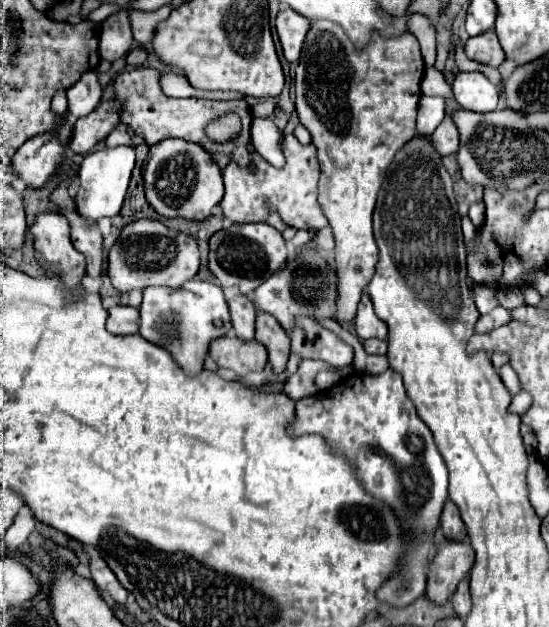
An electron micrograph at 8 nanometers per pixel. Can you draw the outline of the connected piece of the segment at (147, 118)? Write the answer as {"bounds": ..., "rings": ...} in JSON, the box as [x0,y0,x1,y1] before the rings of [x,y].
{"bounds":[113,67,252,154],"rings":[[[138,67],[132,71],[124,71],[114,79],[113,87],[115,98],[123,103],[121,120],[135,134],[142,136],[146,144],[156,144],[164,138],[182,138],[188,142],[200,144],[206,152],[216,154],[224,152],[218,144],[214,144],[210,138],[204,134],[204,126],[212,120],[222,116],[224,112],[236,112],[242,118],[242,132],[238,142],[244,144],[244,140],[250,140],[250,124],[252,124],[252,114],[250,108],[244,100],[230,100],[230,102],[216,102],[216,100],[198,100],[198,98],[170,98],[164,96],[160,90],[160,72],[151,67]]]}

